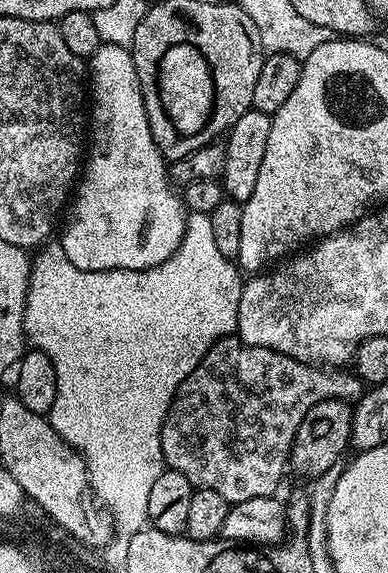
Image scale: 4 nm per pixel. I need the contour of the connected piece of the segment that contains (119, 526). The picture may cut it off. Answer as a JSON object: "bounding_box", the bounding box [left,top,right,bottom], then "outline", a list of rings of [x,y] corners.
{"bounding_box":[25,211,244,537],"outline":[[[189,211],[183,241],[175,254],[163,261],[163,265],[155,265],[146,271],[131,269],[115,269],[114,271],[84,271],[75,269],[71,261],[63,253],[60,242],[49,241],[32,256],[29,268],[29,292],[25,302],[25,338],[36,350],[51,357],[51,365],[55,365],[57,374],[57,396],[55,405],[51,405],[47,416],[49,424],[59,433],[64,443],[68,443],[74,451],[80,453],[89,471],[89,486],[94,496],[115,517],[115,531],[118,536],[128,537],[142,530],[147,523],[147,501],[151,497],[151,485],[167,469],[163,449],[161,448],[161,426],[167,417],[169,407],[178,389],[187,381],[187,377],[203,361],[214,344],[219,340],[232,336],[238,325],[239,300],[242,297],[244,282],[233,283],[233,275],[239,270],[238,264],[232,259],[223,257],[219,245],[215,242],[215,232],[211,229],[211,217],[207,213]]]}

